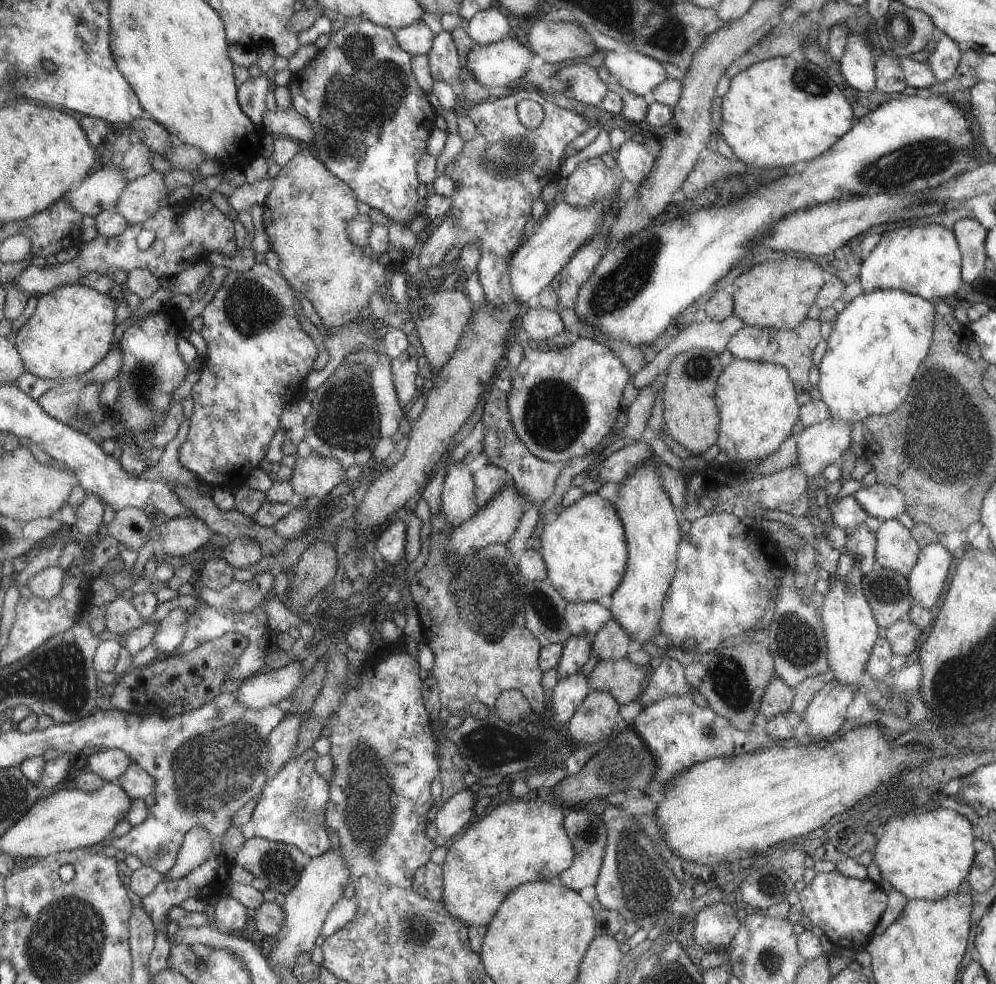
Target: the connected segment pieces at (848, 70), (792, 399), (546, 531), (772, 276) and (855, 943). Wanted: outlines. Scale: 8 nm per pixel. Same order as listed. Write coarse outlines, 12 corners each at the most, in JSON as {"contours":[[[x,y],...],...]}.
{"contours":[[[848,36],[839,62],[854,90],[875,89],[877,57],[860,36]],[[735,359],[717,379],[715,444],[744,464],[799,416],[782,366]],[[597,492],[541,521],[519,576],[567,602],[622,582],[622,522]],[[810,258],[762,262],[704,304],[714,321],[792,330],[826,281]],[[837,871],[799,895],[836,948],[863,951],[887,908],[885,888]]]}

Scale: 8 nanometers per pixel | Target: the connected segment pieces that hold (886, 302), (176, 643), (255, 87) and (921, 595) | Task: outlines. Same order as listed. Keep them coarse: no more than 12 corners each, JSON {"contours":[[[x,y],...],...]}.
{"contours":[[[878,288],[831,324],[817,388],[830,418],[896,410],[935,305]],[[178,608],[160,622],[159,657],[175,655],[186,640],[191,614]],[[272,73],[239,88],[242,109],[262,127],[266,100],[274,90]],[[938,541],[921,550],[907,577],[912,604],[938,602],[952,554]]]}

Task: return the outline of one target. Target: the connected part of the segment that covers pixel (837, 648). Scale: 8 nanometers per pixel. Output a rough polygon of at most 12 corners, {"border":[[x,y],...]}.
{"border":[[854,565],[818,609],[829,676],[858,685],[879,638]]}

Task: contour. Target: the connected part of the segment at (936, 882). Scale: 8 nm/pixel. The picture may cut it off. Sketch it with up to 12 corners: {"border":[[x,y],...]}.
{"border":[[898,812],[872,853],[908,901],[962,889],[977,854],[968,818]]}

